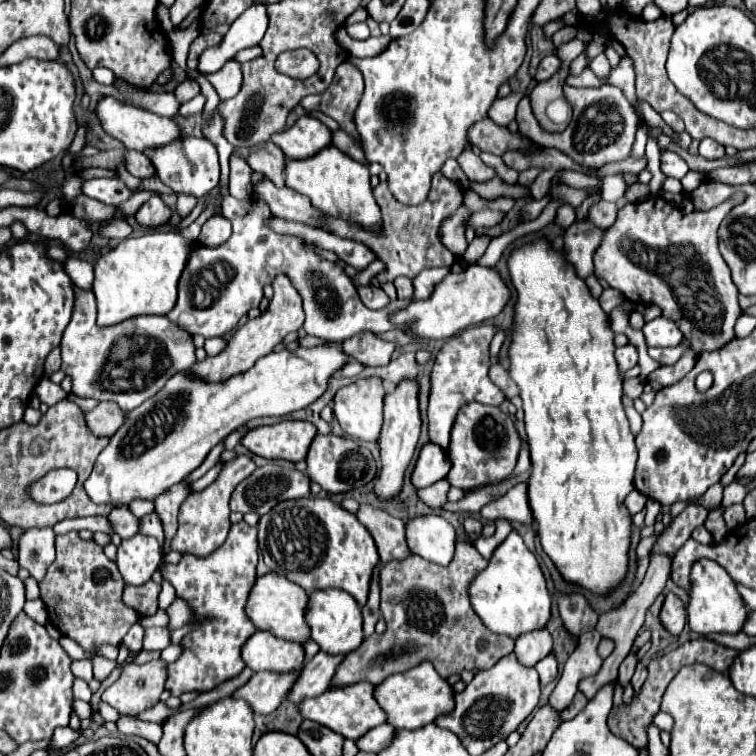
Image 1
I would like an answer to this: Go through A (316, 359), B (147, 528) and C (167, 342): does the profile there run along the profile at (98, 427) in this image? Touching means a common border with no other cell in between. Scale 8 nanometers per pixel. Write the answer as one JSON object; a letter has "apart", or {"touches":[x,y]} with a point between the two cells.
{"A":{"touches":[119,427]},"B":"apart","C":{"touches":[114,402]}}

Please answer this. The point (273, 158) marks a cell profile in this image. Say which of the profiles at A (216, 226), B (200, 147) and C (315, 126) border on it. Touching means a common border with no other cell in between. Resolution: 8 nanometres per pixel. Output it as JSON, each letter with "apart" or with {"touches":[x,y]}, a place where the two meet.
{"A":"apart","B":"apart","C":{"touches":[279,148]}}

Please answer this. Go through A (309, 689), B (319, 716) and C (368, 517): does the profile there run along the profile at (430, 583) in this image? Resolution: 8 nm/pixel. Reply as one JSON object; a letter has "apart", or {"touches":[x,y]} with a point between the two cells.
{"A":{"touches":[336,670]},"B":{"touches":[355,682]},"C":{"touches":[397,559]}}

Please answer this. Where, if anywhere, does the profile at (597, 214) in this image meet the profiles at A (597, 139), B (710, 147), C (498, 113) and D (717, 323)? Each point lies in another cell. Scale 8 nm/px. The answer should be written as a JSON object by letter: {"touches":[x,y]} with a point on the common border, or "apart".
{"A":"apart","B":"apart","C":"apart","D":{"touches":[614,222]}}

